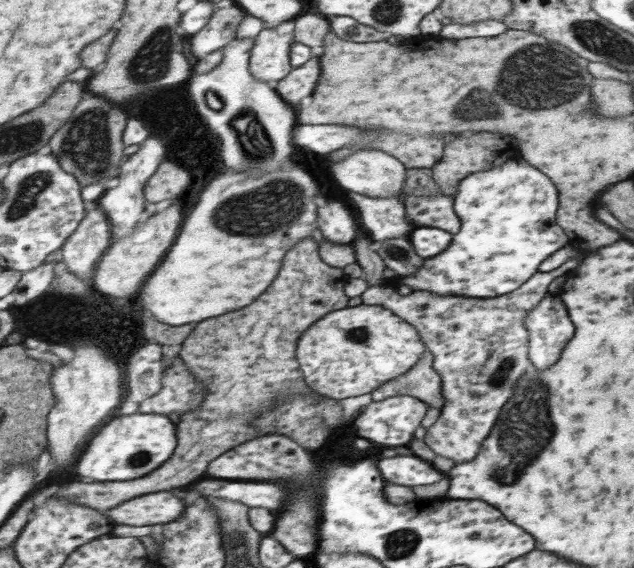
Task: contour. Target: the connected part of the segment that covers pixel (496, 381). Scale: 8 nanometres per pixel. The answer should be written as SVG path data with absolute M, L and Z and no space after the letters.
M578 251L576 257L553 271L538 271L514 292L504 296L440 296L428 290L411 290L407 295L399 295L396 288L388 285L368 286L360 295L362 304L381 305L415 326L426 351L432 354L432 365L442 381L444 398L439 416L425 429L423 437L434 455L452 459L454 463L466 463L480 451L482 441L498 419L500 408L512 397L516 381L531 365L526 345L528 330L524 329L522 319L548 293L551 281L568 274L578 261L582 261L580 257L584 257L584 251Z

